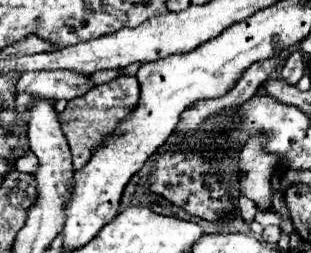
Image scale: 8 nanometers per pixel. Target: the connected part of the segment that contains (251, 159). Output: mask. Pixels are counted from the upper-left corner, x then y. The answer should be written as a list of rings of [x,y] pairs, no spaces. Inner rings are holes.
[[[254,135],[240,151],[240,191],[244,197],[252,199],[264,209],[272,209],[272,189],[270,177],[272,167],[280,161],[278,155],[266,153],[264,143],[268,136]]]

